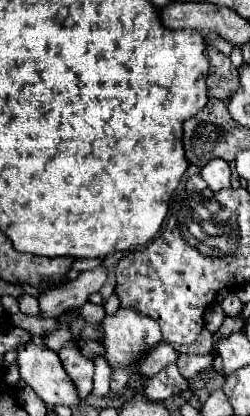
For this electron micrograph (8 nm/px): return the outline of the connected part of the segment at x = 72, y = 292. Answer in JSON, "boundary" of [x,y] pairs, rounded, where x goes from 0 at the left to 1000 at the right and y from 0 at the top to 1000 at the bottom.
{"boundary":[[[392,642],[368,651],[320,656],[312,671],[296,671],[280,680],[256,680],[200,700],[168,700],[160,719],[152,719],[160,724],[160,762],[176,762],[176,767],[240,762],[272,743],[328,738],[368,704],[400,700],[416,675],[424,675],[424,647]]]}

